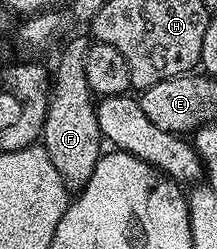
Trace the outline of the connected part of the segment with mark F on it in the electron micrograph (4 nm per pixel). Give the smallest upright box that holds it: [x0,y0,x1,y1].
[42,39,102,193]

